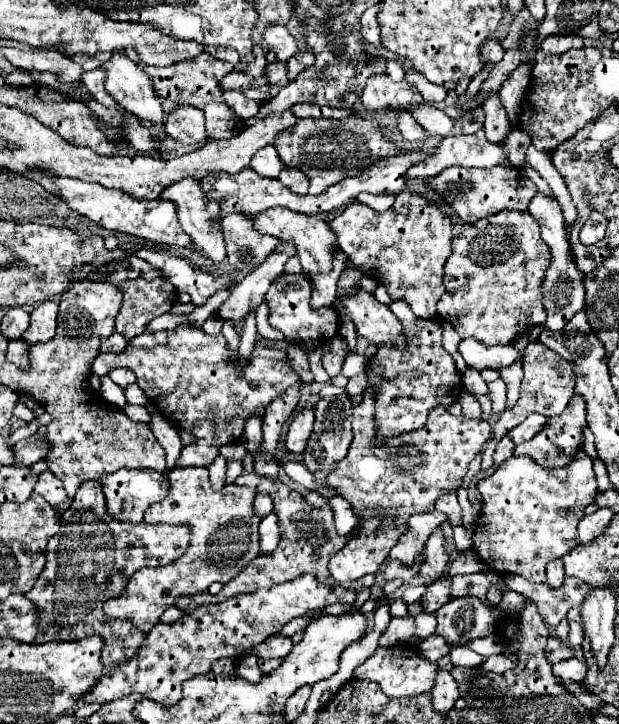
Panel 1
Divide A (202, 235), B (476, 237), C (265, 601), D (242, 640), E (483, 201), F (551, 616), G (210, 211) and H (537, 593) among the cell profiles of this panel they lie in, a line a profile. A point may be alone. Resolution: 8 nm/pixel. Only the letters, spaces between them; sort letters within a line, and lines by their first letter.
A G
B
C D
E
F H

